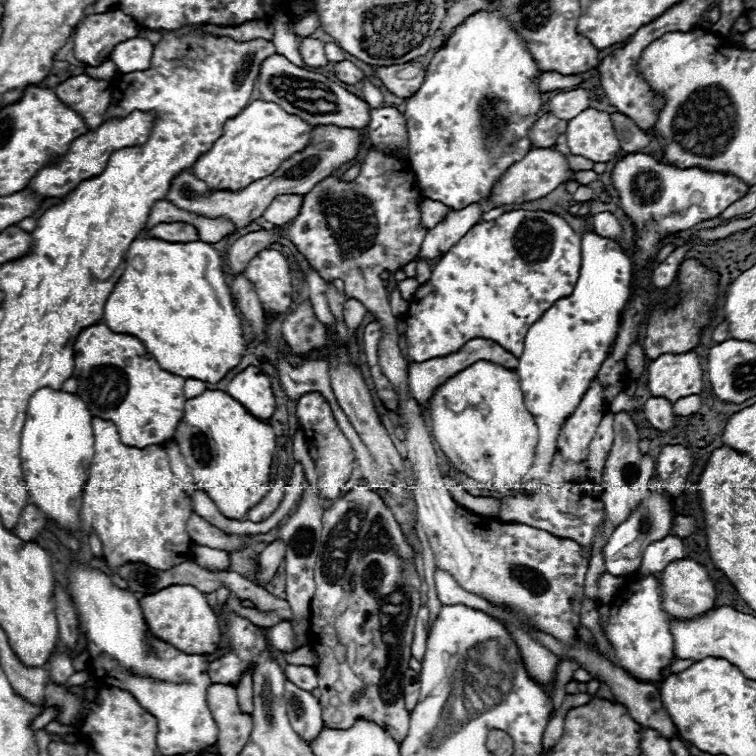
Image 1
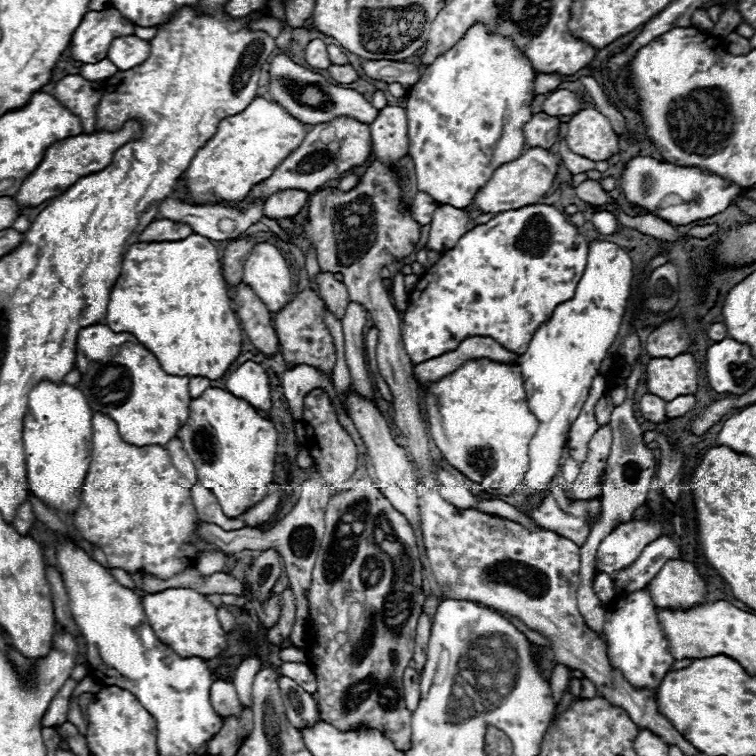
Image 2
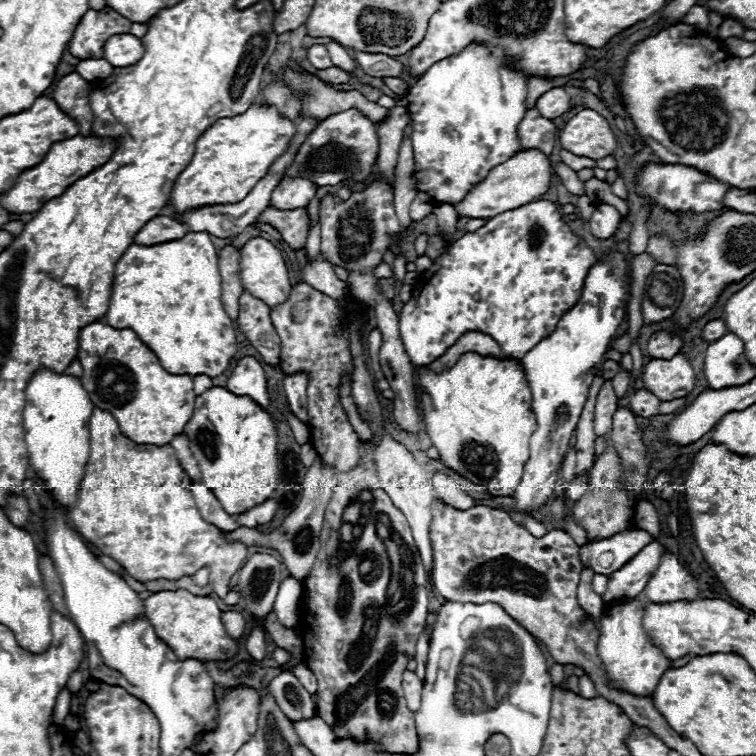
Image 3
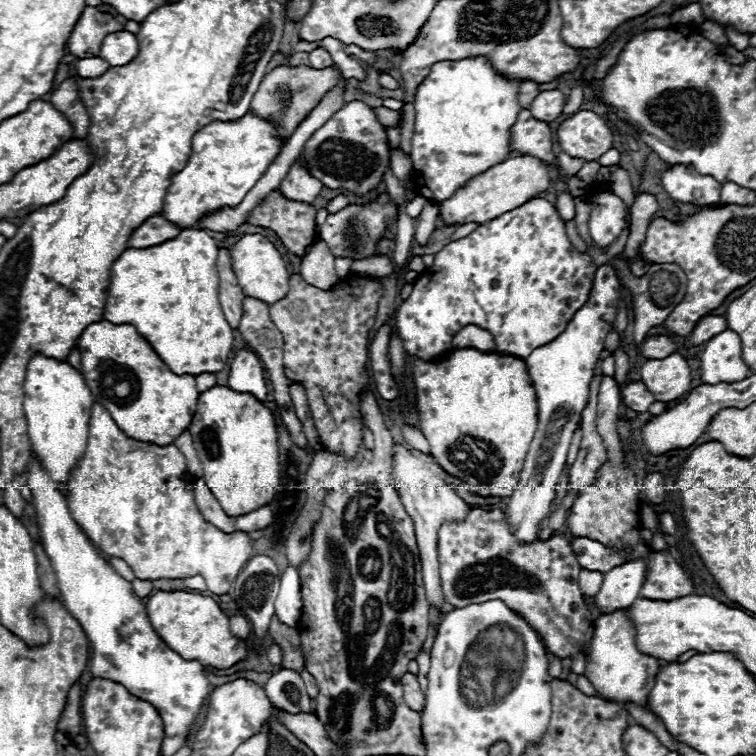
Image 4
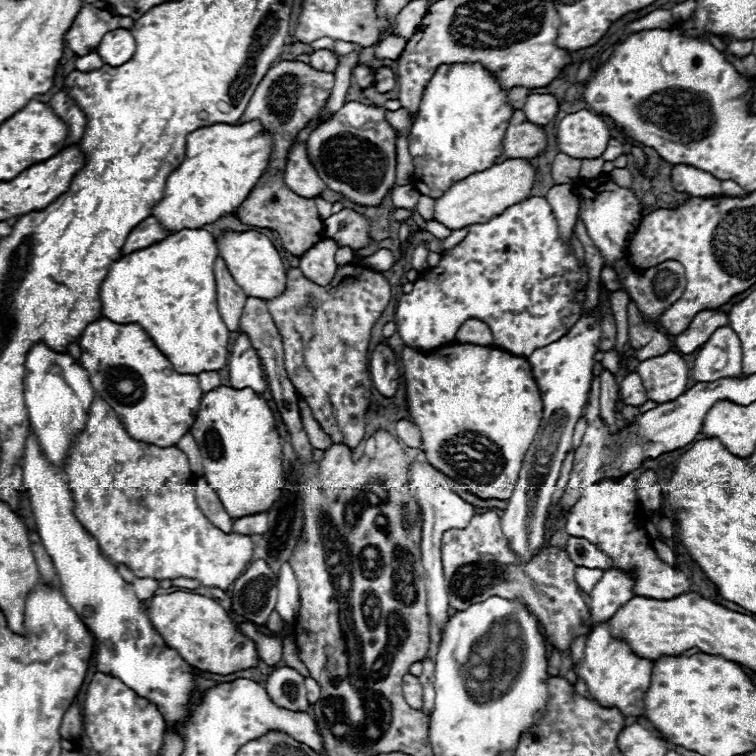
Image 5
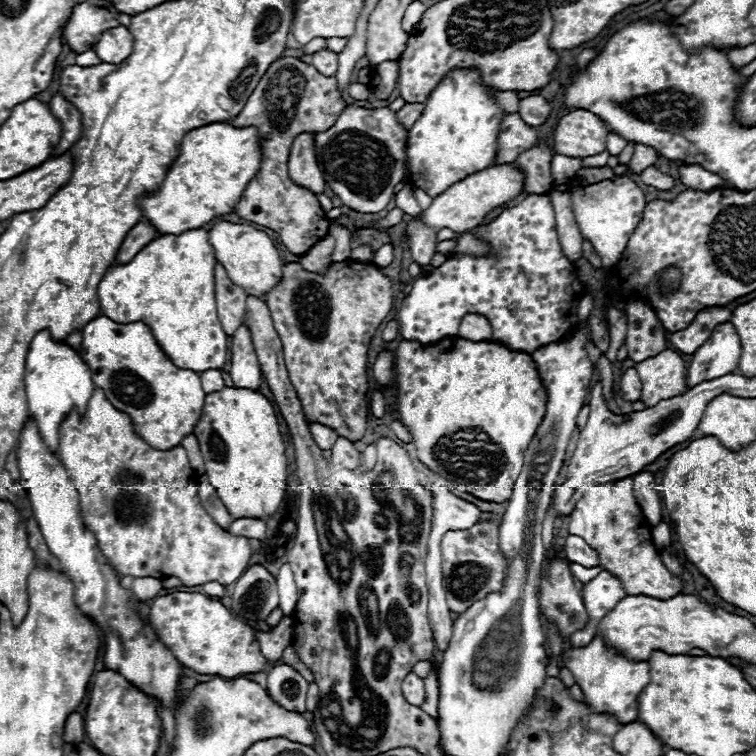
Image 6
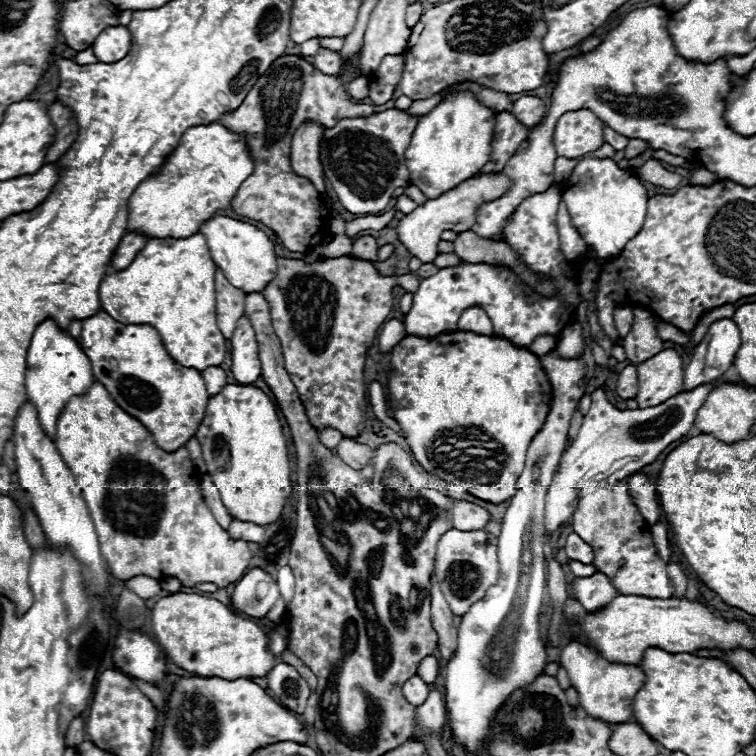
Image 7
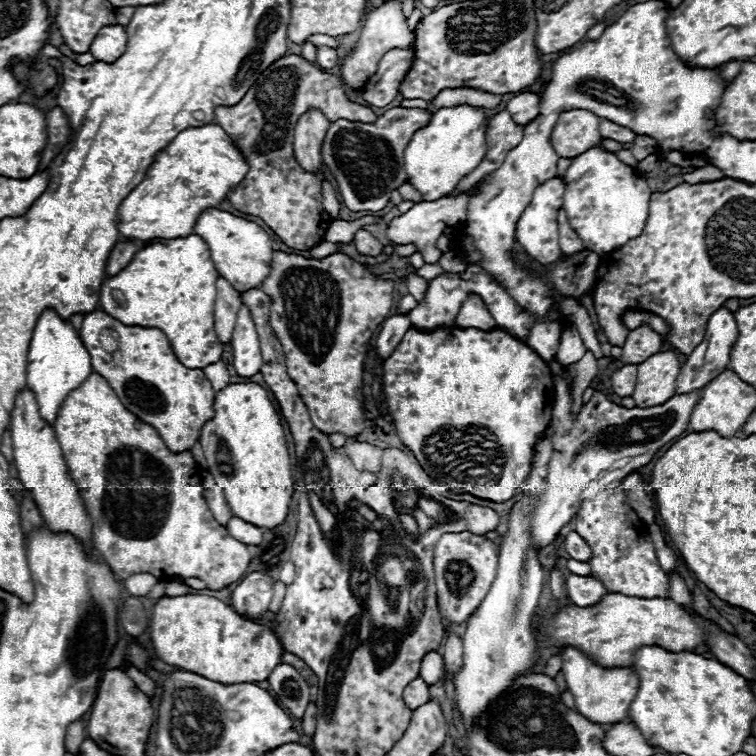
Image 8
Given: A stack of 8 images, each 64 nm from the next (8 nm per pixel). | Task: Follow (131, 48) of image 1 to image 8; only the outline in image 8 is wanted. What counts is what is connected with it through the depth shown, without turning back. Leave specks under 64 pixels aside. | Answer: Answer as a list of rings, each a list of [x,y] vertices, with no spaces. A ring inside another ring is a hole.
[[[106,26],[98,32],[98,36],[94,38],[94,44],[90,46],[90,52],[94,54],[94,58],[98,62],[116,62],[128,46],[128,34],[124,26]]]

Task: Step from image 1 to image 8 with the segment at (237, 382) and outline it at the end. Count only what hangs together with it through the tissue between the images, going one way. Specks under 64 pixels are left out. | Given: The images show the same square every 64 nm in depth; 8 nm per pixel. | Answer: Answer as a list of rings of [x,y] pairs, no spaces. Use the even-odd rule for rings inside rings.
[[[246,306],[240,308],[236,328],[232,334],[232,366],[242,378],[250,378],[260,372],[262,366],[262,356],[260,356],[260,344],[258,344],[258,334],[256,326],[252,322],[252,316]]]

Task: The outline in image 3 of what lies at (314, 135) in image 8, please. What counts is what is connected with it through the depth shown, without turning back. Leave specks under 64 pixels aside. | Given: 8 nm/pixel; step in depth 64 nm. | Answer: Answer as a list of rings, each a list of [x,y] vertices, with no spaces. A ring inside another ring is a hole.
[[[294,178],[294,180],[282,180],[276,190],[270,196],[270,206],[278,210],[296,210],[304,208],[310,198],[316,194],[316,184],[310,184],[308,180]]]

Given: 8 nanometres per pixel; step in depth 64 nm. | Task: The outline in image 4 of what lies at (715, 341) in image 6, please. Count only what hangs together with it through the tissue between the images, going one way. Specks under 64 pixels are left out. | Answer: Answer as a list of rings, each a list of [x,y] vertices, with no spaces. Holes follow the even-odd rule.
[[[724,330],[706,342],[700,360],[700,372],[706,384],[742,382],[744,378],[754,374],[744,364],[740,336],[732,330]]]

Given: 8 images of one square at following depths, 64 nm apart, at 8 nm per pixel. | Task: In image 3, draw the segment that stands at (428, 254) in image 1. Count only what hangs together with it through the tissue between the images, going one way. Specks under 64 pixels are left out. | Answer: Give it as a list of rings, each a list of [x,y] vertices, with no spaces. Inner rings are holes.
[[[438,204],[434,208],[434,216],[436,216],[436,222],[438,222],[438,232],[440,234],[450,236],[450,234],[456,232],[458,222],[460,222],[460,216],[454,210],[454,206],[450,206],[450,204]]]

